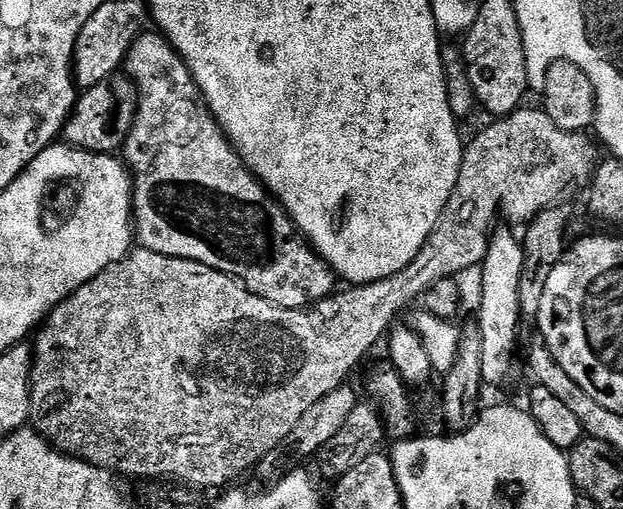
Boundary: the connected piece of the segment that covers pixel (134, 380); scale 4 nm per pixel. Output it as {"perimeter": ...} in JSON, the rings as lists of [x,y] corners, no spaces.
{"perimeter":[[[529,105],[521,106],[519,111],[492,121],[489,127],[484,127],[472,140],[467,140],[462,157],[462,165],[458,169],[458,181],[454,185],[454,193],[450,193],[450,201],[446,201],[446,209],[442,209],[442,217],[438,217],[438,225],[434,225],[434,233],[422,245],[418,257],[402,269],[402,273],[394,273],[394,277],[386,277],[382,281],[374,281],[363,285],[352,285],[348,291],[337,290],[335,294],[326,299],[319,299],[311,307],[303,309],[286,309],[258,297],[253,291],[245,289],[243,283],[232,276],[222,273],[213,267],[202,265],[198,261],[189,259],[175,259],[162,253],[154,253],[150,249],[137,246],[129,251],[128,255],[117,263],[112,263],[98,277],[94,277],[86,285],[66,296],[54,310],[48,312],[47,319],[40,324],[35,332],[34,350],[32,353],[32,419],[34,429],[39,435],[47,439],[58,451],[65,455],[72,455],[76,459],[85,459],[90,465],[101,467],[117,476],[133,475],[143,481],[156,481],[161,477],[171,477],[184,485],[191,485],[197,489],[204,487],[227,488],[239,475],[255,468],[282,441],[286,441],[290,429],[298,425],[298,421],[306,412],[326,393],[345,386],[349,382],[348,374],[367,357],[376,342],[387,336],[390,328],[397,322],[396,315],[406,310],[412,302],[419,300],[430,289],[430,285],[443,279],[456,279],[463,271],[479,268],[486,257],[488,242],[494,228],[497,226],[496,211],[505,215],[507,222],[512,225],[527,224],[538,212],[548,207],[557,206],[567,191],[575,187],[587,188],[592,181],[592,174],[596,171],[598,154],[597,144],[591,134],[582,131],[563,131],[550,121],[550,117],[542,109],[536,111]]]}

